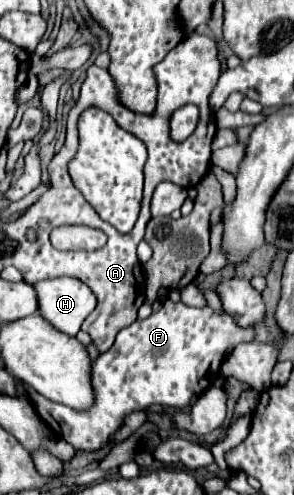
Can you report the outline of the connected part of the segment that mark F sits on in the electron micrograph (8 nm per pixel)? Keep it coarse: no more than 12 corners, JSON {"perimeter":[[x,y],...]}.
{"perimeter":[[163,303],[93,361],[87,411],[29,399],[81,451],[133,411],[185,409],[227,347],[253,341],[211,307]]}

